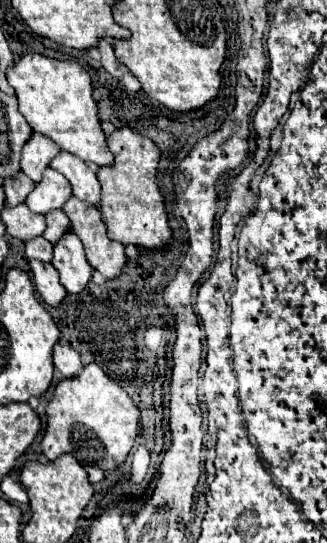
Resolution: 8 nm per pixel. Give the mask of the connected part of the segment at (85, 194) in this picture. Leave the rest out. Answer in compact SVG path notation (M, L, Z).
M60 150L50 164L54 170L66 176L66 180L72 184L72 194L78 200L84 200L88 204L98 206L100 202L100 184L96 178L96 168L78 156L72 156L70 152Z

